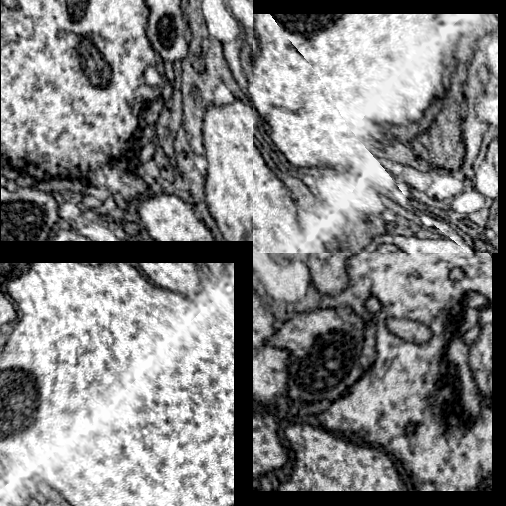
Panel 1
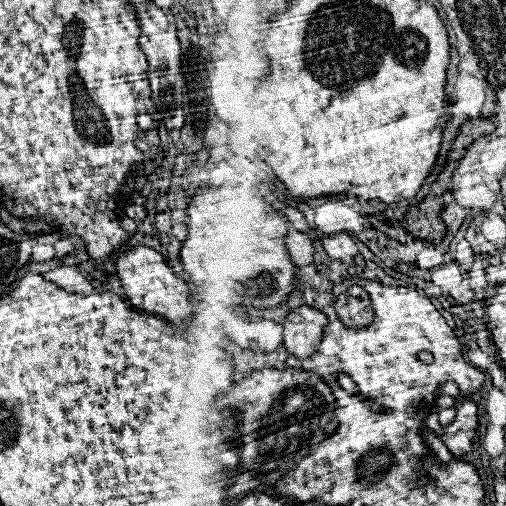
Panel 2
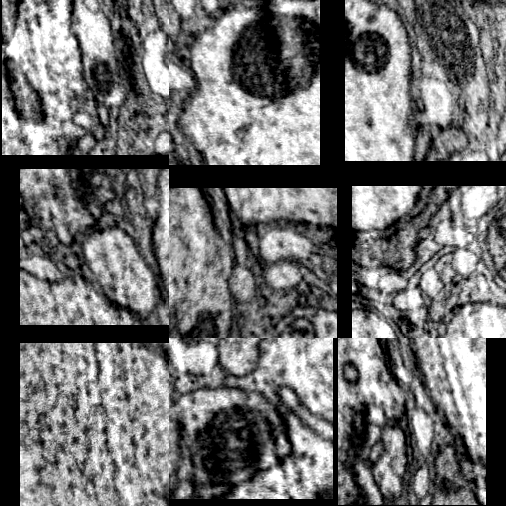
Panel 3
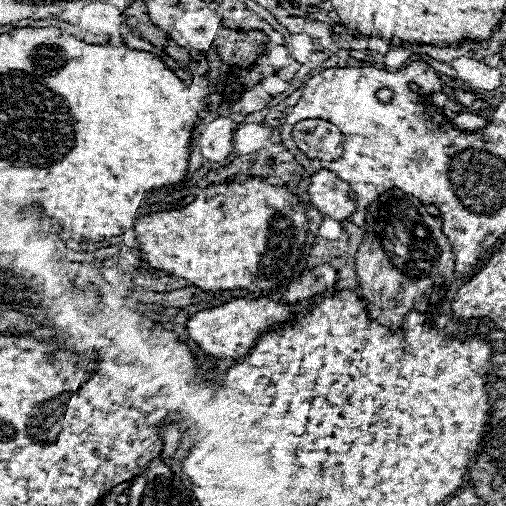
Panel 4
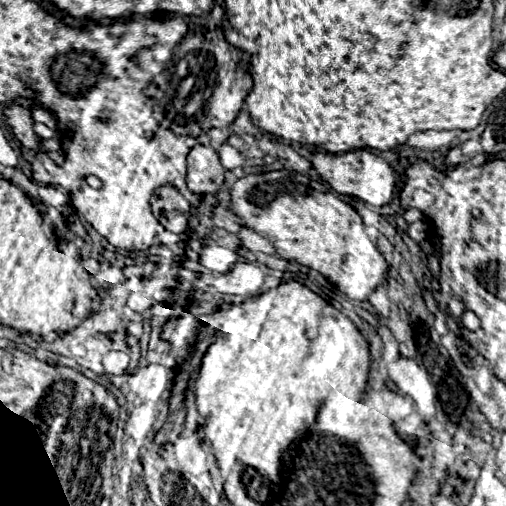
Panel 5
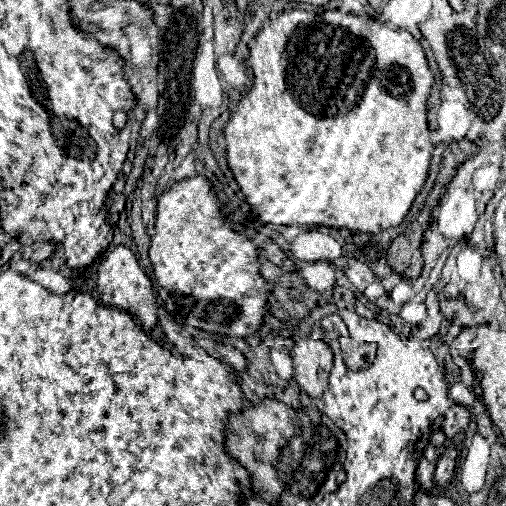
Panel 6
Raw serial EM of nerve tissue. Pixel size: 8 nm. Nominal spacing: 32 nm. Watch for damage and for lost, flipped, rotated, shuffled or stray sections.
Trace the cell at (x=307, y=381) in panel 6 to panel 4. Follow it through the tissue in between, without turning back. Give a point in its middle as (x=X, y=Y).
(x=330, y=194)

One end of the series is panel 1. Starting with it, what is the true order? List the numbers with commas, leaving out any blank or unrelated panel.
1, 3, 2, 5, 6, 4

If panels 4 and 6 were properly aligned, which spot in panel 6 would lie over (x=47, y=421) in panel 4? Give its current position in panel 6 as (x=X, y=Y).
(x=70, y=133)

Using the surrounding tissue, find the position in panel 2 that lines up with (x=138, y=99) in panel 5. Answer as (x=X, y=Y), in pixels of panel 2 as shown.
(x=342, y=423)

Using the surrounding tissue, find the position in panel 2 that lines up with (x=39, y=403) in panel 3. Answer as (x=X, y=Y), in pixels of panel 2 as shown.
(x=65, y=397)

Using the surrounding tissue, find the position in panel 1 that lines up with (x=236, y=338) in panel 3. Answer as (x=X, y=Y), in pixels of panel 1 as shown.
(x=325, y=257)

